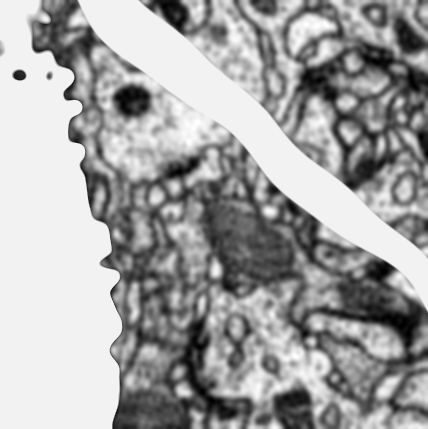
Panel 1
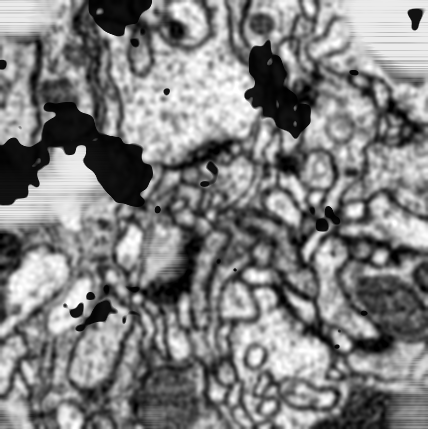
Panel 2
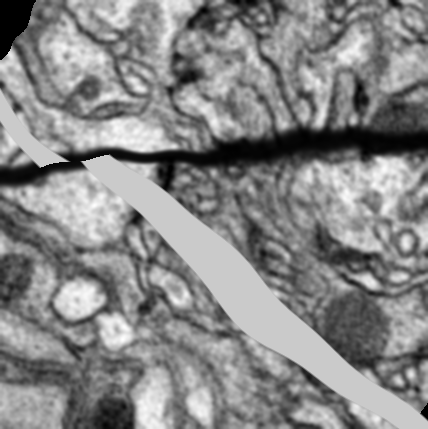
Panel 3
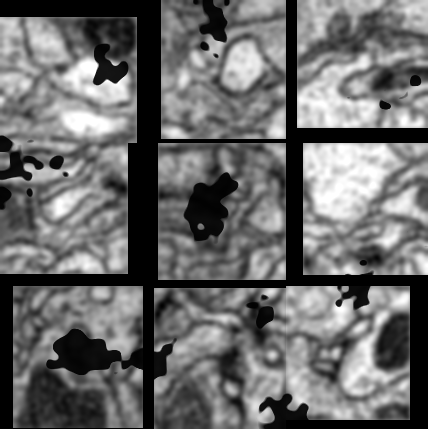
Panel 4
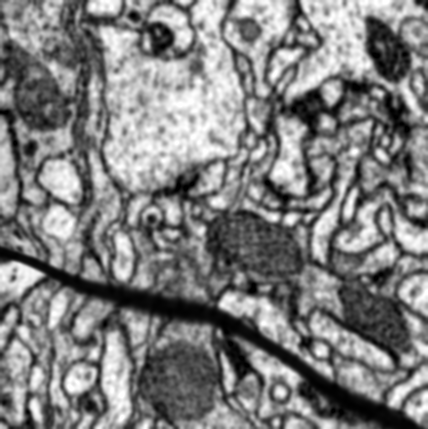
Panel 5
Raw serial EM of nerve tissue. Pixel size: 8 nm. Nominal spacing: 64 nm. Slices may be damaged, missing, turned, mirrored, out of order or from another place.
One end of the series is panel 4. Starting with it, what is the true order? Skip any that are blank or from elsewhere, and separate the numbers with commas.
4, 2, 3, 5, 1

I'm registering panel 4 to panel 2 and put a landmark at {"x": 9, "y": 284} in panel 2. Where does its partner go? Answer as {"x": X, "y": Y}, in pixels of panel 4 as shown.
{"x": 84, "y": 53}

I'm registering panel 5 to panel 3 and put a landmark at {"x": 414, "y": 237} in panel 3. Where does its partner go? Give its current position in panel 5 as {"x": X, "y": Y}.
{"x": 286, "y": 395}

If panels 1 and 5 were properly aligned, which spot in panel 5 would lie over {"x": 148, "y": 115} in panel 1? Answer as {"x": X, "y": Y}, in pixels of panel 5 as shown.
{"x": 156, "y": 118}

